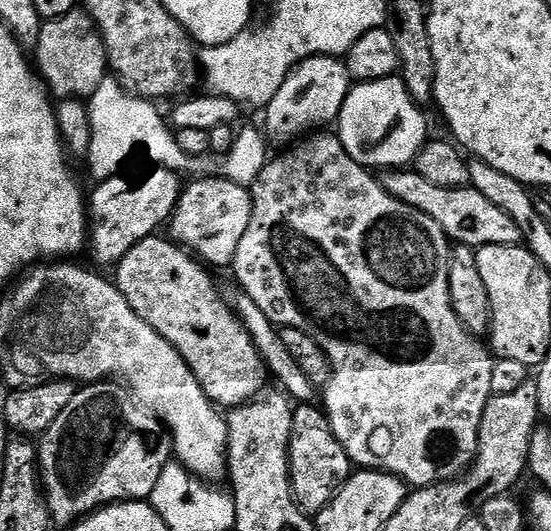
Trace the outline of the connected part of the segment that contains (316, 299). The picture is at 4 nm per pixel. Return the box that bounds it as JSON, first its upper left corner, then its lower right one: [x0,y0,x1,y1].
[231,131,494,489]

